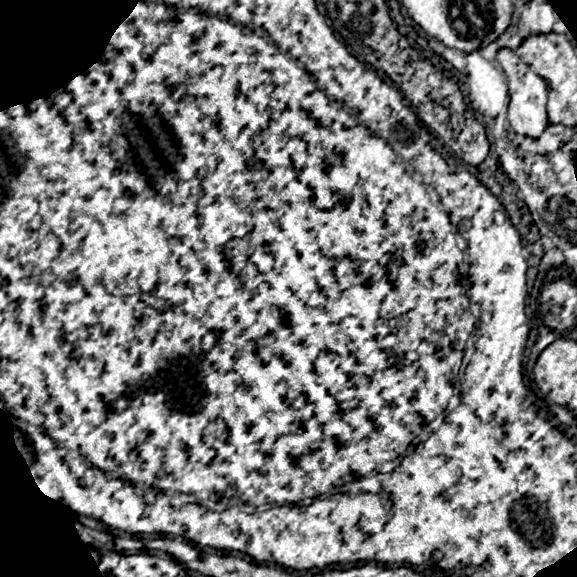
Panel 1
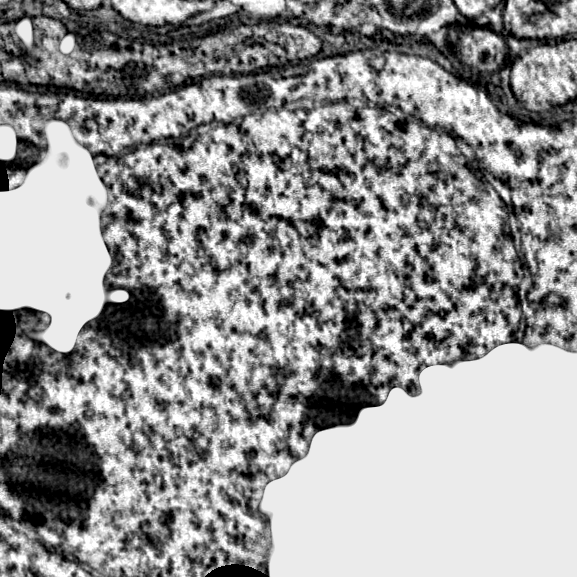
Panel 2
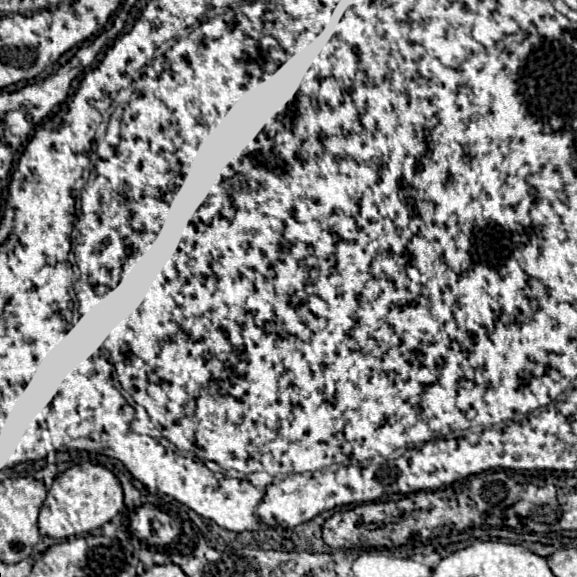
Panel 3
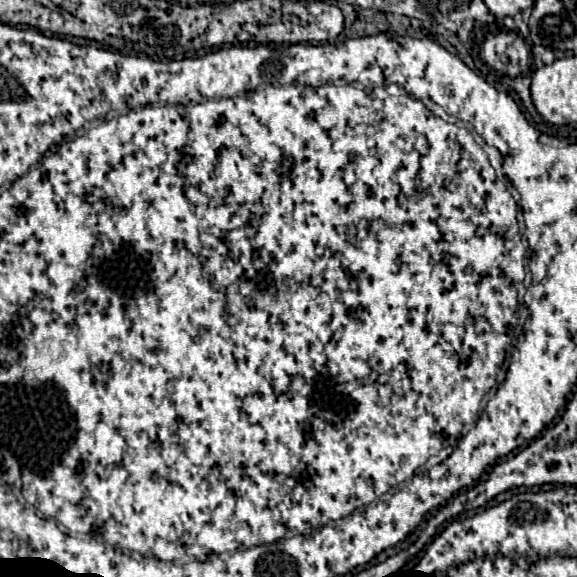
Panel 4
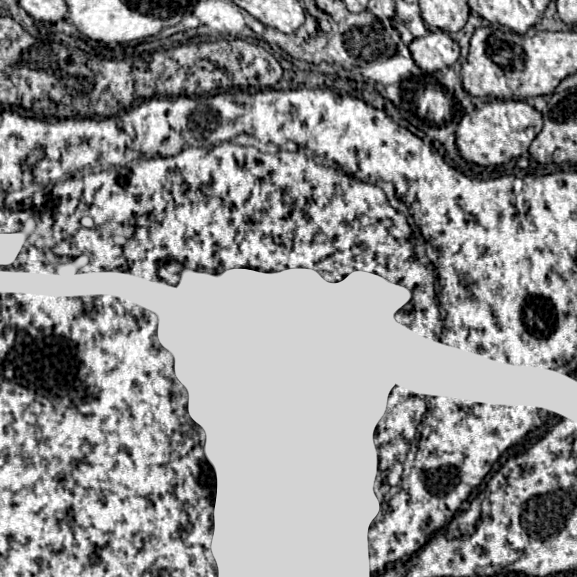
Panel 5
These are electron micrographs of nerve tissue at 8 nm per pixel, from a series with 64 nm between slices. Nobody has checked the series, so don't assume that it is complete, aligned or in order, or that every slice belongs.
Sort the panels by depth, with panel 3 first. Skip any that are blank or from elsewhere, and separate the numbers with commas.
3, 4, 1, 2, 5

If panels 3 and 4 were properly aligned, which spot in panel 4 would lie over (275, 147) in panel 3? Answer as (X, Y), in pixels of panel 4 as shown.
(324, 410)

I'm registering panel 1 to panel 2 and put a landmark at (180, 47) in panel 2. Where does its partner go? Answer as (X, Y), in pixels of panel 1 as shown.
(403, 47)

